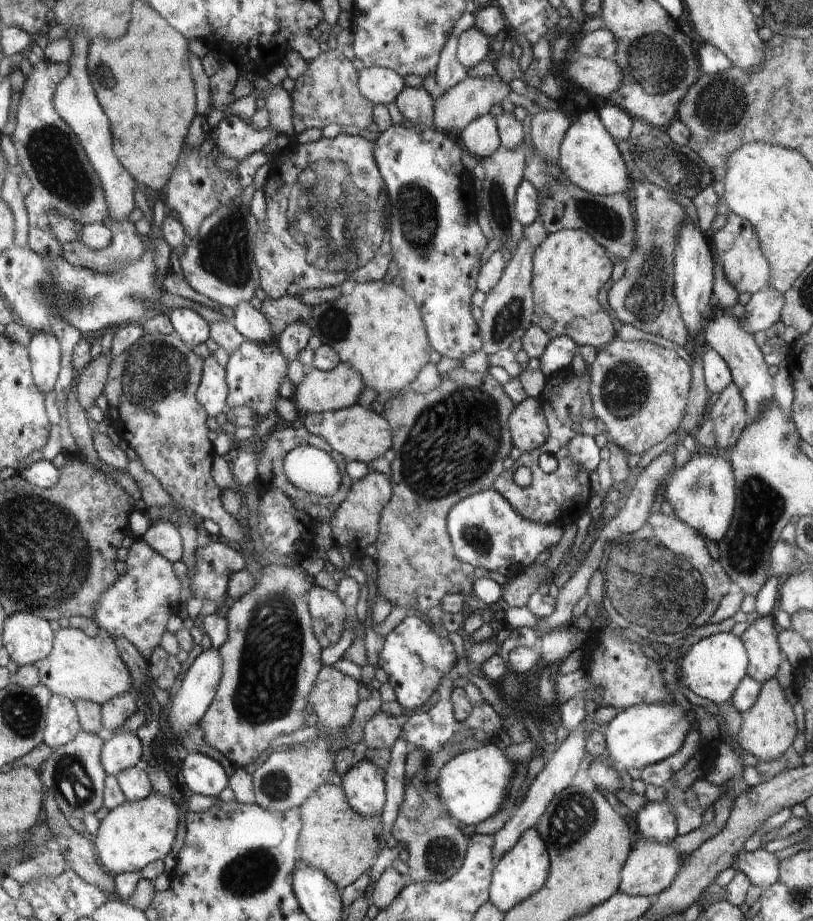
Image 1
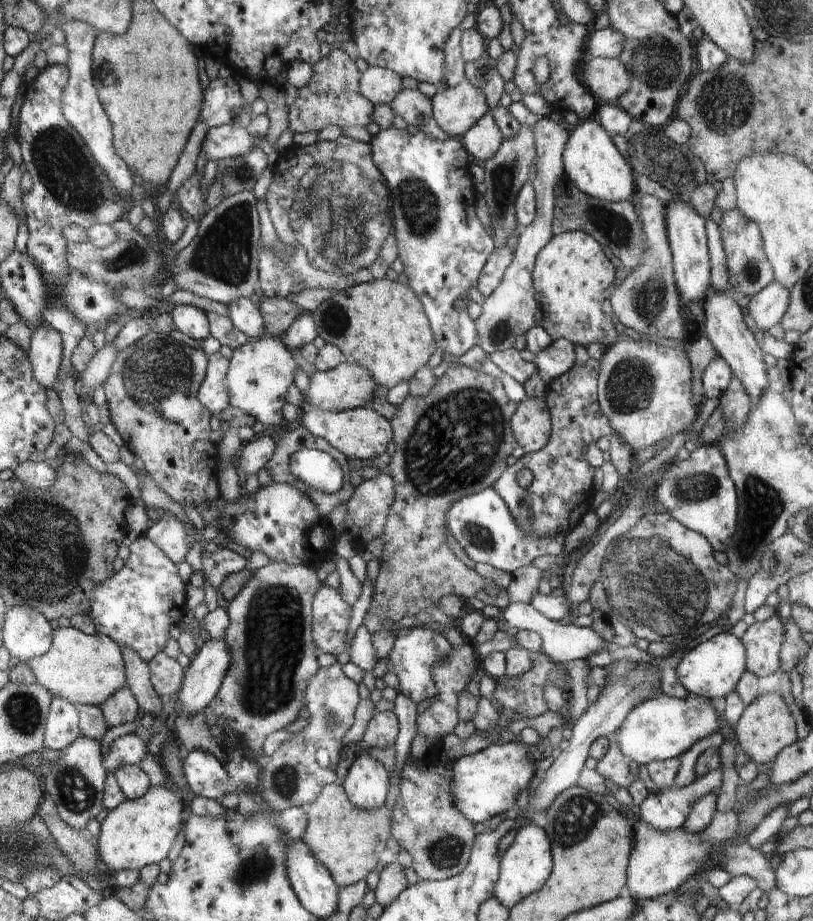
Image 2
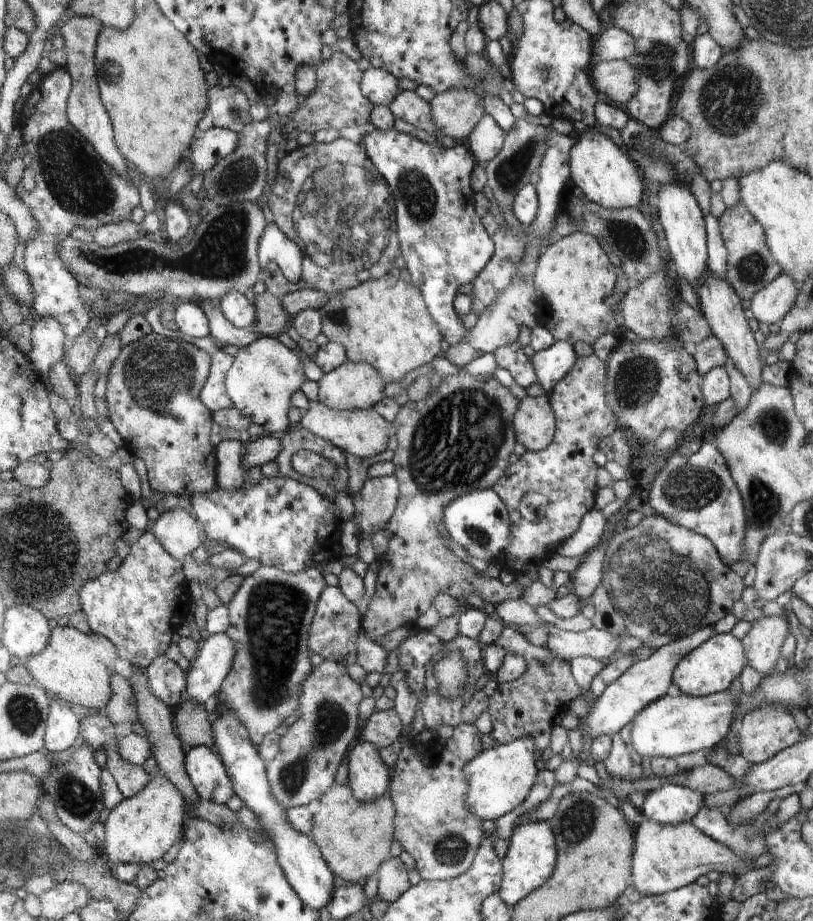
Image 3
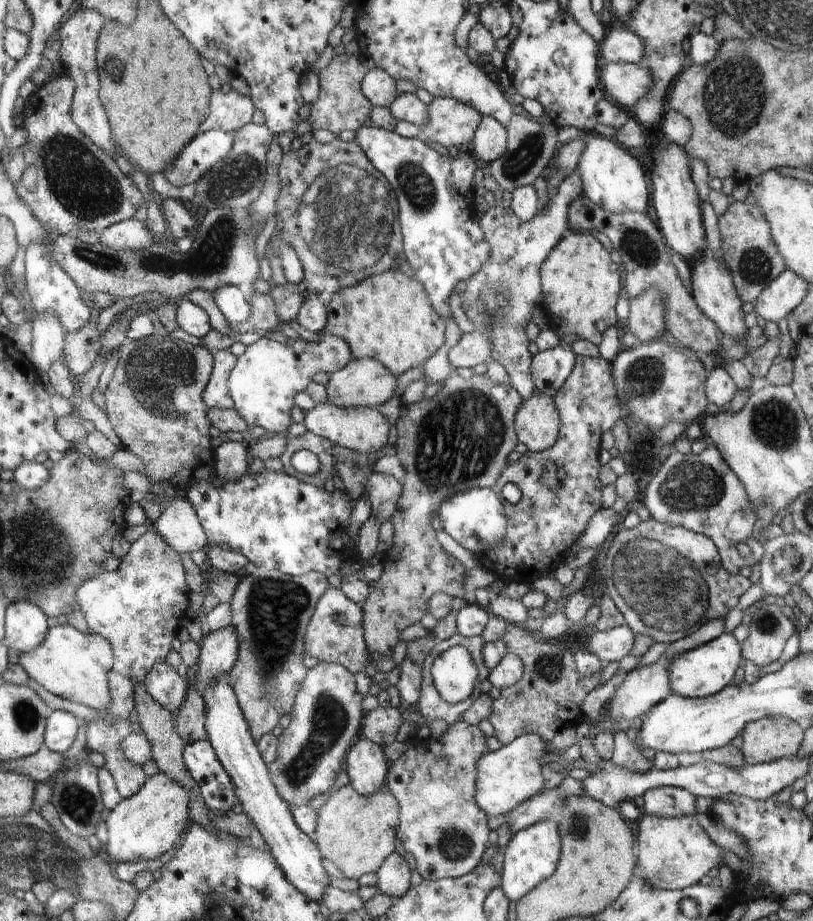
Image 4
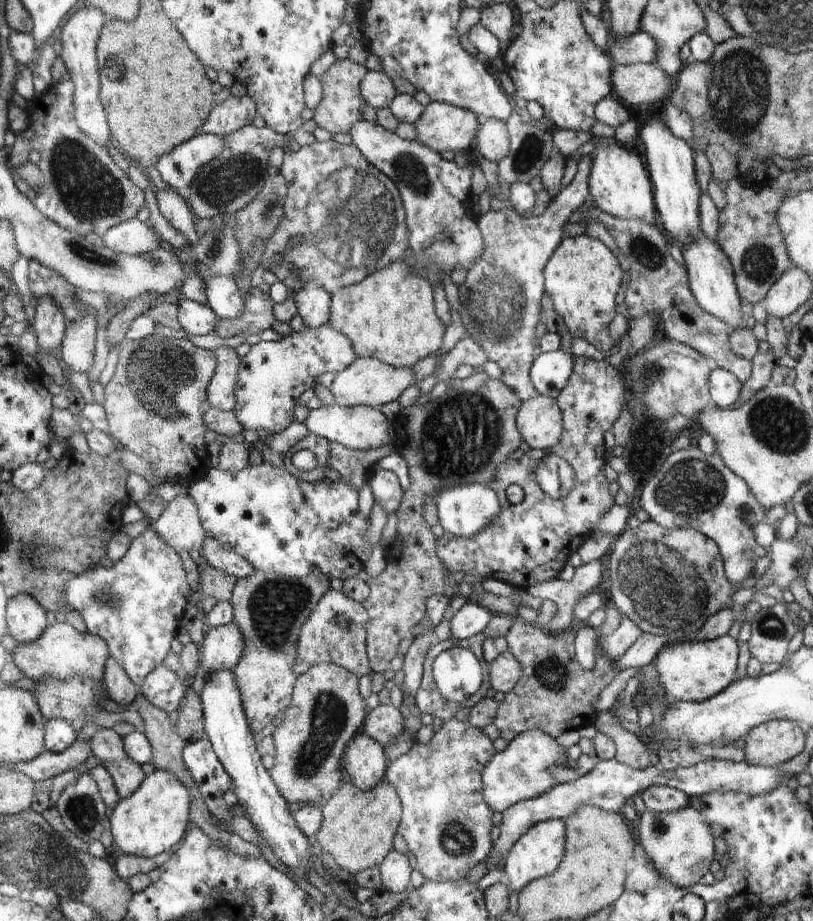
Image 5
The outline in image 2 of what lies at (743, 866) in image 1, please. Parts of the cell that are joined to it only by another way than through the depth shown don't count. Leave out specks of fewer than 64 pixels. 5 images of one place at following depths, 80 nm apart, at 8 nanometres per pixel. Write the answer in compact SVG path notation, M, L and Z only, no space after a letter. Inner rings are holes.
M641 821L637 831L637 847L634 848L630 865L626 868L625 891L636 900L656 899L678 891L686 880L690 880L706 864L718 864L720 869L730 872L733 877L750 876L756 880L756 886L766 894L777 888L776 871L772 869L766 856L760 850L751 848L747 841L734 846L713 844L683 827L664 834Z

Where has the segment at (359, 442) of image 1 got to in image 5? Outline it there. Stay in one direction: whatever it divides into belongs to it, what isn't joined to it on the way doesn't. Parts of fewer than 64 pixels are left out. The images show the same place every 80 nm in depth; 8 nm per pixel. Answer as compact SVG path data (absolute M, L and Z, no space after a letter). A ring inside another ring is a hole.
M322 405L312 409L303 422L310 433L337 442L346 448L356 450L370 450L380 448L388 442L388 422L384 414L374 407L358 405L355 407L343 407L335 405Z

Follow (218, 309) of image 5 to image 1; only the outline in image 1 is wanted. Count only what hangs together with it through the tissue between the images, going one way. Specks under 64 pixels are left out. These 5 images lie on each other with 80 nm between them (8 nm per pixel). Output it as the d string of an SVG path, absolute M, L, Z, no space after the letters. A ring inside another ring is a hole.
M249 301L238 304L234 309L234 328L248 341L256 344L268 344L276 338L272 326L260 311Z

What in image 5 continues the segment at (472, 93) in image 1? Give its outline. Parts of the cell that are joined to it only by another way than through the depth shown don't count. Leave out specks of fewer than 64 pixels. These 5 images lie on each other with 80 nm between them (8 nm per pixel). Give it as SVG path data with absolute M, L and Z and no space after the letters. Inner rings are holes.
M430 101L425 106L424 114L415 127L416 140L440 153L466 150L479 131L478 118L470 109L436 101Z

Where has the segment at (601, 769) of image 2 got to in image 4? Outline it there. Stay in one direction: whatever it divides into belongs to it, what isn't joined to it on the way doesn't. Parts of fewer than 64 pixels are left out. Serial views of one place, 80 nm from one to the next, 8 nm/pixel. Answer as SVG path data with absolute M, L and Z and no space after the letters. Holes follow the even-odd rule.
M616 732L613 735L615 745L614 753L610 762L616 767L622 766L628 772L642 774L651 769L651 760L642 756L641 748L634 746L628 739L625 732Z

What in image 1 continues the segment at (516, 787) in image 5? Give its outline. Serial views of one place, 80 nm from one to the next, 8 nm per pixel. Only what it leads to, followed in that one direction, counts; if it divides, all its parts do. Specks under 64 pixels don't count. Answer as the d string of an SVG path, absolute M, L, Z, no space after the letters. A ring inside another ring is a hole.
M490 743L454 756L440 769L433 784L438 786L438 798L450 818L464 825L476 825L500 810L514 776L514 768L515 764L504 756L504 752Z

